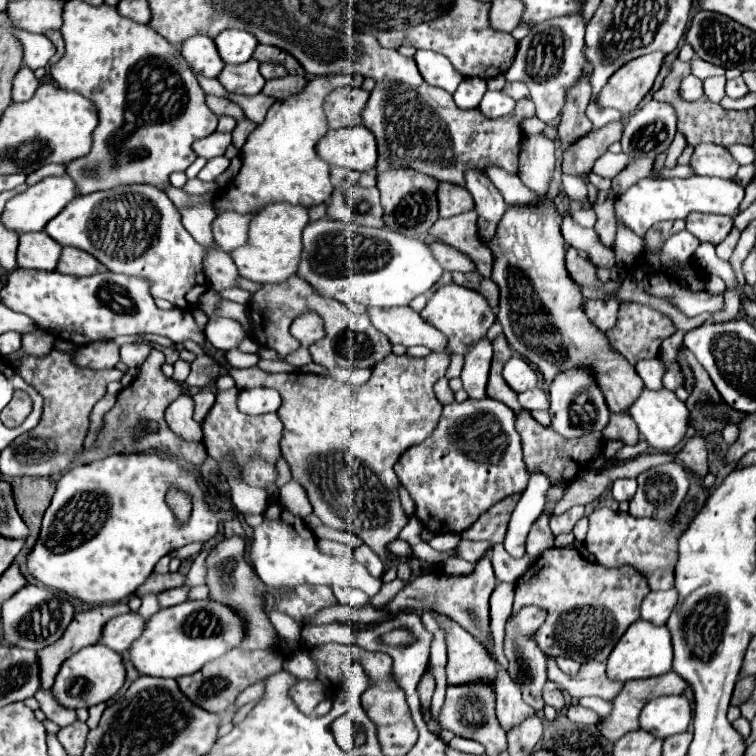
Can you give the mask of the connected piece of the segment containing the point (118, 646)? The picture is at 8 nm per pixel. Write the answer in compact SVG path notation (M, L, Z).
M136 612L116 616L116 618L108 620L108 624L104 624L100 644L112 648L114 652L124 652L142 634L144 626L146 626L146 620L142 616L138 616Z

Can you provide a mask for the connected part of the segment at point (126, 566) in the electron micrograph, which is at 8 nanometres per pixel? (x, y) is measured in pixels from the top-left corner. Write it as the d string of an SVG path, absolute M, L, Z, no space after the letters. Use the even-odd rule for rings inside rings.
M160 452L152 454L114 454L90 464L72 466L56 484L50 506L44 512L40 536L26 556L28 574L50 590L64 592L86 604L100 606L130 598L152 574L156 562L190 542L208 542L218 530L218 514L210 512L196 478L180 466L178 460ZM178 488L192 498L192 516L188 524L178 526L172 510L166 506L166 492Z

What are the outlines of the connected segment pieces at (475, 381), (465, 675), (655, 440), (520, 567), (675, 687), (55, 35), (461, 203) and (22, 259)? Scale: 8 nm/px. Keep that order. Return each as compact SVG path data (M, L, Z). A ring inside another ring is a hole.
M488 338L480 340L480 344L472 344L472 348L468 348L468 352L464 354L462 382L464 390L474 400L482 400L488 396L486 382L488 382L490 360L492 360L492 344Z
M434 616L448 630L448 684L470 684L472 680L492 682L496 678L498 664L490 656L490 652L470 632L464 632L464 628L460 628L448 616Z
M644 390L640 394L640 398L632 404L630 408L630 416L634 418L634 422L640 428L642 438L648 442L650 448L660 450L660 452L670 452L674 446L678 446L680 442L684 442L686 438L686 430L690 426L690 416L688 416L688 408L682 400L676 398L674 392L670 390Z
M496 544L492 548L492 554L490 554L490 560L492 560L492 566L494 566L494 572L496 572L496 578L500 582L508 582L508 584L514 584L530 566L532 566L532 556L530 554L524 554L522 558L512 558L502 544Z
M668 672L666 676L654 680L630 680L612 700L612 712L598 722L598 730L606 740L616 742L624 734L638 730L638 714L644 704L658 696L682 694L688 684L676 674Z
M51 30L48 31L46 36L48 36L48 38L54 42L54 46L56 46L56 54L54 54L52 60L50 60L50 64L56 64L56 62L64 56L64 40L62 40L62 34L60 34L59 30Z
M440 182L440 188L436 190L436 198L440 204L440 218L450 218L454 214L462 214L474 208L470 192L456 184Z
M46 232L20 234L18 244L18 266L36 270L54 270L60 258L62 246L46 236Z

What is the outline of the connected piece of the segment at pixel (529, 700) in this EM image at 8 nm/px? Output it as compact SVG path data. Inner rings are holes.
M536 606L522 608L520 614L508 618L508 622L506 622L506 640L504 640L504 652L506 652L506 658L510 662L508 672L510 672L512 680L518 684L518 688L522 690L524 702L528 706L532 706L536 712L540 712L544 708L542 686L548 678L546 678L546 658L540 652L540 648L536 646L536 642L532 640L532 634L540 628L544 618L546 618L546 612L542 612L542 608L536 608Z

